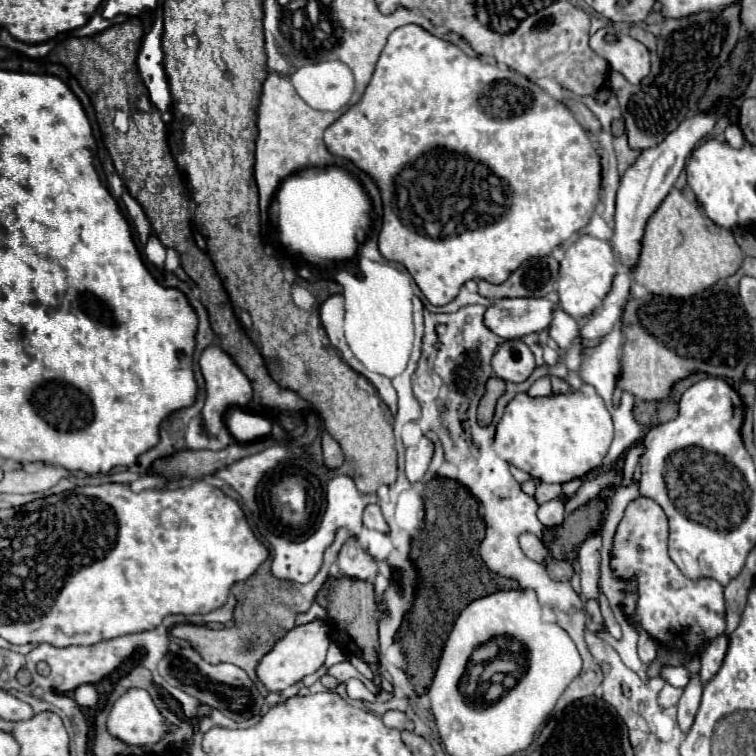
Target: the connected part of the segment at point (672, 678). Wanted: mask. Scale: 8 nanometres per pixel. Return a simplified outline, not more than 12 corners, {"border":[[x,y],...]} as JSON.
{"border":[[662,666],[660,678],[676,688],[688,684],[688,672]]}

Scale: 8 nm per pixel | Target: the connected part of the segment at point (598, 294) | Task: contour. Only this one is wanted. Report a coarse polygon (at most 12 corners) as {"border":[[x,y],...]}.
{"border":[[582,234],[560,262],[560,308],[602,306],[616,274],[610,244]]}

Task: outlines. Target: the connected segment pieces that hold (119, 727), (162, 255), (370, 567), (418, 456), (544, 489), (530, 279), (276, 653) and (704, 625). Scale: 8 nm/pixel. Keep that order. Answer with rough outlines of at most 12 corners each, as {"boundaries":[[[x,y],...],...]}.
{"boundaries":[[[142,688],[122,694],[108,732],[128,746],[160,742],[166,724]],[[156,234],[150,236],[144,254],[156,270],[164,272],[166,248]],[[354,540],[338,554],[346,578],[374,580],[376,560]],[[422,436],[406,450],[406,476],[422,480],[434,446]],[[544,484],[536,486],[534,500],[544,504],[548,500],[562,496],[560,484]],[[530,258],[502,284],[478,280],[484,298],[540,298],[554,290],[558,262]],[[328,622],[290,630],[258,664],[282,692],[324,664]],[[636,498],[612,568],[638,578],[636,620],[698,654],[726,630],[724,586],[686,578],[668,556],[668,520]]]}

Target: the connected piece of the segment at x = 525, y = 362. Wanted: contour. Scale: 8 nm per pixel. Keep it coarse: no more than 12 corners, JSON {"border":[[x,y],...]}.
{"border":[[522,340],[502,342],[492,358],[494,374],[524,382],[534,354]]}

